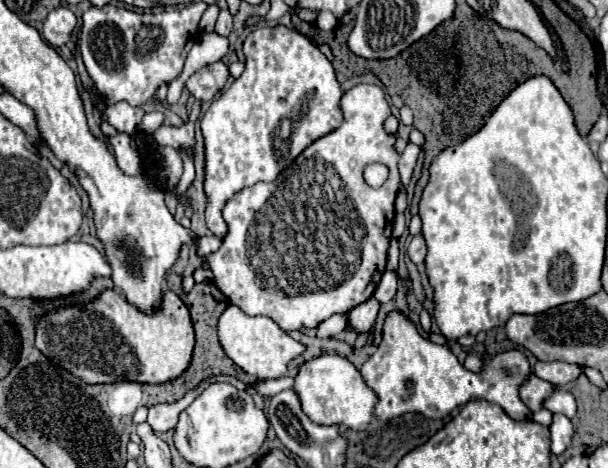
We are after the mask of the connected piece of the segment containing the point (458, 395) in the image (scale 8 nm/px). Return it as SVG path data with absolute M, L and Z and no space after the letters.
M396 311L388 315L382 343L378 345L376 353L362 365L360 373L368 387L372 387L380 397L376 405L376 417L384 423L406 413L422 413L428 419L444 419L456 407L476 399L500 405L516 421L532 419L532 411L518 395L520 387L532 375L532 365L522 349L500 351L492 359L484 361L484 367L474 373L458 363L448 345L436 345L424 339L418 329Z

